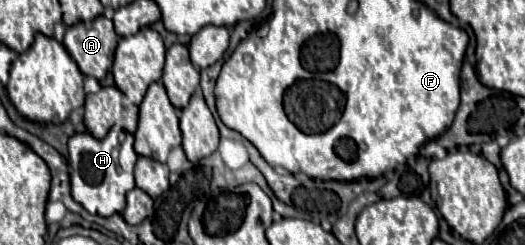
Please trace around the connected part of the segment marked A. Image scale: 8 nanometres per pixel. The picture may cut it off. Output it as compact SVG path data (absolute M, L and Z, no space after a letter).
M99 16L89 24L75 24L67 28L63 46L77 62L83 76L103 80L113 64L113 52L117 46L113 22L105 16Z

